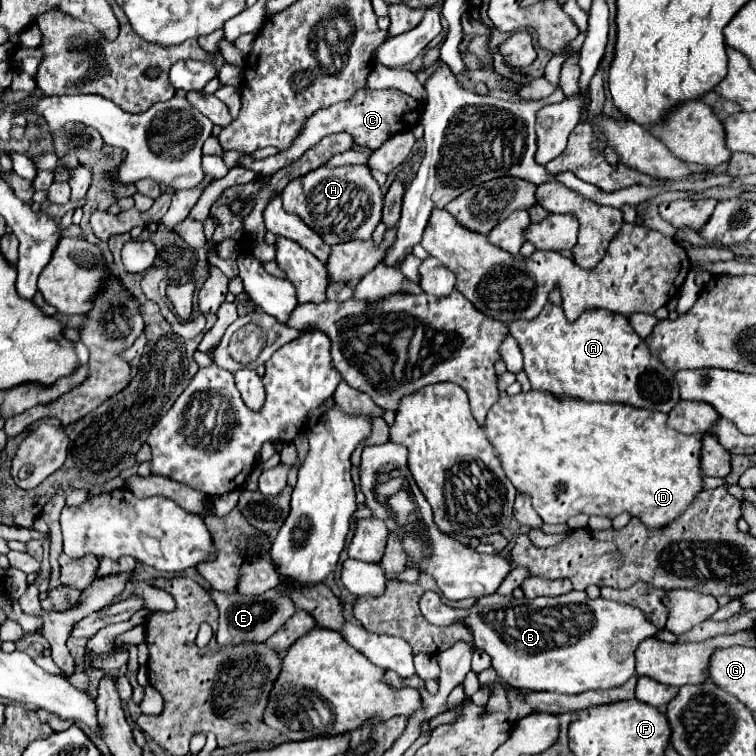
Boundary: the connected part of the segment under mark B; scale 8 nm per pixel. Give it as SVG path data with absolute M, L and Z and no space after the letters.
M426 591L420 597L420 611L436 627L448 627L452 623L466 625L478 649L490 655L492 667L506 685L522 691L552 691L552 693L582 693L590 689L614 689L626 683L634 675L634 651L636 647L658 633L658 627L650 623L644 613L632 605L606 601L602 597L590 599L586 591L572 591L560 597L536 597L514 599L498 593L480 597L470 609L452 609L444 605L434 591Z

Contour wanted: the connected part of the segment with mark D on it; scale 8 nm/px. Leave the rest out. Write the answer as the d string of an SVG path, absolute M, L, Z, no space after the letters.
M544 391L500 397L488 411L484 433L496 449L502 469L512 485L532 497L540 519L550 525L566 523L572 515L600 515L614 519L628 511L648 529L664 529L674 523L702 491L700 471L702 439L684 435L666 425L664 413L650 413L618 403L586 403L580 399L556 399Z

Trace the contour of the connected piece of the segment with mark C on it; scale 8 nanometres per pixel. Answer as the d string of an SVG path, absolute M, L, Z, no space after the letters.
M362 89L350 101L342 101L342 103L336 103L336 105L330 105L326 109L316 111L304 123L300 135L294 139L294 143L292 143L292 147L288 147L288 151L280 151L278 155L266 157L266 159L252 159L250 155L246 155L246 157L242 157L238 161L238 165L244 167L244 169L254 171L260 177L262 175L272 175L278 169L294 163L304 151L308 151L310 147L320 143L322 137L332 135L332 133L348 133L348 135L352 135L354 145L368 147L368 149L374 151L386 139L390 139L392 135L412 129L420 119L420 111L422 111L422 105L416 99L412 99L410 95L406 95L406 93L398 91L398 89L382 89L382 91L364 91Z

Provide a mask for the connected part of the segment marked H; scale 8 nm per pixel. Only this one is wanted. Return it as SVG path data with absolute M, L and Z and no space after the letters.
M348 165L336 169L316 169L300 179L290 181L282 191L284 211L296 213L316 231L328 245L346 243L352 239L372 239L374 227L382 219L382 193L370 169L364 165Z

